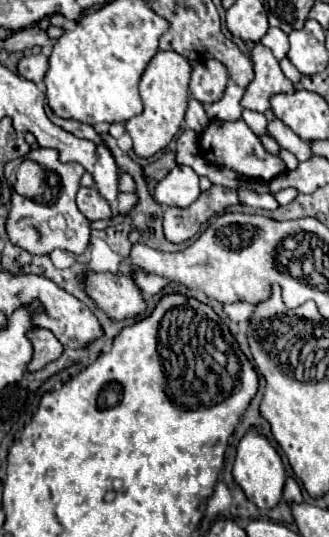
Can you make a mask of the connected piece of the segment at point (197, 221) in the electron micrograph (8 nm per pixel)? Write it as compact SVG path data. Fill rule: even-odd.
M212 185L208 191L202 191L200 197L186 209L168 207L164 211L164 235L172 243L182 243L194 237L202 223L222 213L226 207L236 205L238 195L236 189L228 189L224 185Z

